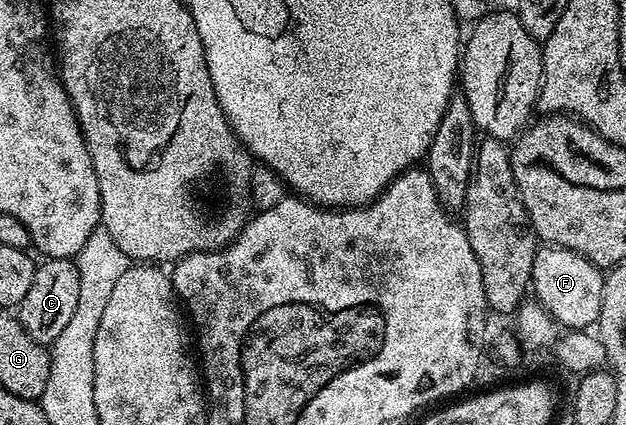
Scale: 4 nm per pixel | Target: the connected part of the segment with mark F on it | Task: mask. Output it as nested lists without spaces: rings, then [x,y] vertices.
[[[538,247],[533,263],[531,292],[536,303],[549,309],[550,316],[565,330],[589,330],[596,325],[603,306],[606,273],[570,248]]]

